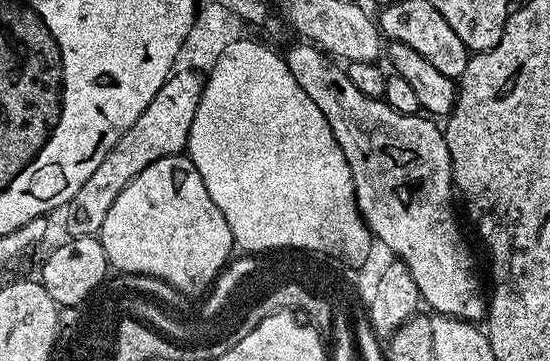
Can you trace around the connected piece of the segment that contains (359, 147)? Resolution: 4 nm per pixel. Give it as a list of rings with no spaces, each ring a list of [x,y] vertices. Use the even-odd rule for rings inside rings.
[[[297,42],[291,46],[287,52],[284,52],[284,59],[288,70],[292,70],[292,74],[296,78],[296,82],[300,82],[300,90],[304,90],[304,94],[308,94],[308,98],[312,98],[312,102],[316,102],[316,106],[320,110],[320,114],[324,114],[324,118],[328,122],[328,126],[332,126],[332,134],[336,138],[336,142],[340,146],[340,150],[344,154],[344,158],[348,162],[348,166],[352,170],[352,178],[354,179],[354,196],[358,199],[358,211],[362,213],[362,218],[366,222],[367,228],[370,229],[373,239],[378,240],[386,248],[394,251],[393,255],[397,259],[403,260],[408,266],[408,270],[412,274],[412,278],[416,278],[416,286],[418,287],[419,297],[433,311],[440,316],[455,316],[458,320],[468,320],[478,322],[485,317],[486,305],[488,303],[485,295],[478,296],[478,276],[474,273],[474,256],[470,253],[470,248],[466,245],[466,240],[462,237],[462,232],[458,229],[458,220],[454,217],[454,204],[450,199],[455,199],[456,189],[454,186],[454,175],[452,174],[452,158],[448,154],[448,142],[446,141],[445,131],[441,127],[438,128],[433,119],[425,114],[413,116],[412,114],[400,114],[400,110],[392,110],[392,106],[388,106],[385,100],[377,100],[376,98],[368,98],[368,94],[360,94],[360,90],[356,90],[356,86],[352,86],[352,78],[348,78],[345,67],[337,59],[331,58],[321,48],[309,42]]]

